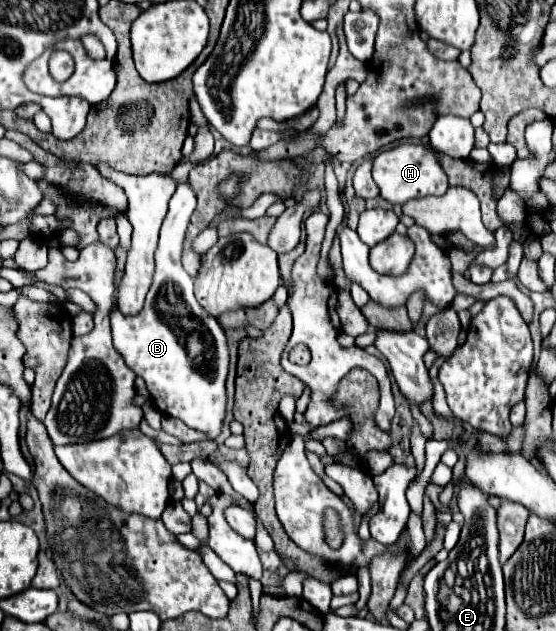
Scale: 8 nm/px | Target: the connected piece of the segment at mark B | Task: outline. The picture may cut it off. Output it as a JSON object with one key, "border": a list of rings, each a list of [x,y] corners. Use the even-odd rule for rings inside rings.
{"border":[[[188,182],[178,184],[178,188],[170,200],[170,208],[168,208],[168,214],[164,218],[162,230],[160,230],[160,242],[158,242],[158,250],[156,250],[156,270],[154,270],[152,286],[146,294],[146,304],[138,316],[122,316],[118,312],[110,312],[110,324],[112,324],[114,346],[124,356],[128,368],[132,368],[136,372],[136,376],[144,378],[154,406],[162,414],[174,416],[174,418],[182,420],[186,426],[190,426],[198,432],[204,432],[208,436],[208,440],[216,440],[220,430],[222,430],[224,416],[226,416],[226,376],[228,376],[228,360],[230,358],[228,358],[228,346],[226,346],[224,330],[220,328],[216,318],[212,318],[196,302],[194,292],[192,292],[192,278],[188,276],[188,272],[182,268],[182,262],[180,262],[184,232],[186,232],[186,226],[188,226],[188,220],[190,220],[194,208],[196,208],[196,194],[194,194],[192,186]],[[170,324],[194,324],[196,332],[200,332],[200,340],[208,340],[206,356],[202,360],[190,358],[190,354],[186,350],[184,332],[174,330]]]}

